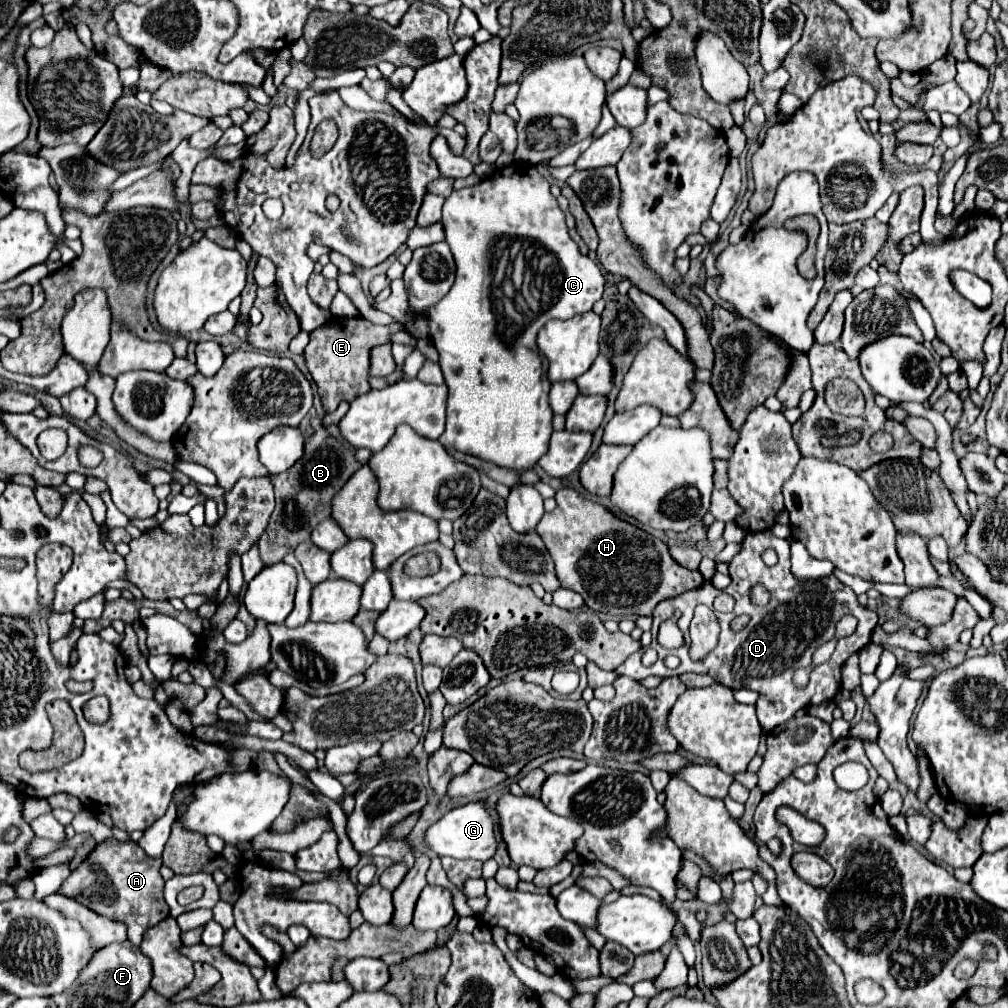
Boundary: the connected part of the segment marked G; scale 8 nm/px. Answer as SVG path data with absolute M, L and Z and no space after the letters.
M468 802L464 806L458 806L450 810L442 820L438 820L434 826L428 828L426 832L428 846L438 854L438 856L450 856L458 860L480 860L486 862L488 858L494 856L498 842L494 836L494 818L488 812L484 802Z

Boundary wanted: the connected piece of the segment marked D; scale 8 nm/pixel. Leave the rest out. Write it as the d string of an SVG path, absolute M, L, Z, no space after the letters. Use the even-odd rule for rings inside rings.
M762 530L762 532L748 532L746 538L742 540L742 548L740 552L734 556L734 560L730 562L730 574L732 574L732 584L728 586L728 594L736 600L734 612L732 614L716 614L718 622L720 622L720 640L716 644L716 648L702 660L692 660L690 658L690 636L688 636L688 626L690 620L694 616L694 608L698 604L706 604L712 608L714 596L710 598L710 592L714 594L714 586L712 584L702 584L696 590L690 590L688 594L674 598L674 600L664 600L654 608L654 626L652 626L652 638L656 638L658 634L658 626L668 620L674 610L680 610L682 616L678 620L680 630L684 630L684 638L686 644L678 650L672 650L672 654L676 654L682 660L682 666L678 670L670 670L664 664L664 658L670 654L668 650L664 650L662 646L658 646L658 662L650 668L644 668L640 658L642 652L638 650L636 654L628 656L624 664L618 666L616 674L624 674L630 676L634 680L642 680L646 676L660 676L660 678L668 678L668 676L680 676L684 672L698 672L698 674L708 674L712 678L716 678L716 682L728 686L728 688L748 688L758 692L759 699L755 704L756 715L765 732L770 732L776 726L784 724L788 718L794 716L796 710L806 708L806 706L814 706L814 704L822 704L826 700L834 700L834 696L840 692L840 670L844 666L844 662L860 652L872 636L872 628L878 624L878 614L860 606L856 600L856 594L852 592L852 588L848 588L846 584L842 584L834 574L820 578L820 580L798 580L792 572L790 572L790 542L776 538L770 530ZM766 548L774 548L780 556L780 564L776 568L768 568L760 554ZM756 584L762 586L772 586L770 592L770 600L766 606L754 606L750 600L750 592ZM746 614L750 616L750 622L744 630L740 632L732 632L730 622L738 616ZM852 614L858 618L858 628L854 630L854 634L840 638L834 650L834 656L824 662L824 664L814 664L812 662L812 654L814 650L832 640L836 634L836 624L842 616ZM798 668L810 668L810 682L806 688L798 690L792 684L792 674Z

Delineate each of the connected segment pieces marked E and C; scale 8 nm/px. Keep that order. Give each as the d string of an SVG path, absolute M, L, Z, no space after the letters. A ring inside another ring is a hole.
M362 316L356 318L330 318L324 326L310 332L310 344L304 350L308 372L318 386L318 394L322 398L324 410L332 412L338 408L342 400L352 402L354 398L366 394L368 386L368 366L372 348L386 344L392 332L398 332L398 324L378 326L368 322Z
M516 162L500 168L490 178L482 180L472 188L454 190L442 208L442 226L446 232L446 242L454 254L458 272L456 282L450 292L434 306L426 310L428 316L428 336L440 354L440 368L450 390L446 406L446 430L440 442L446 448L454 448L466 454L474 454L482 460L494 462L498 466L526 470L532 468L542 454L548 450L548 440L552 434L552 408L548 404L550 380L546 376L548 362L536 346L536 334L548 320L570 320L578 314L590 312L592 304L602 298L604 276L600 268L588 256L580 254L578 244L568 236L564 222L564 212L560 210L556 198L550 194L550 184L546 178L530 164ZM492 248L500 248L500 260L508 260L510 252L528 250L530 256L542 256L542 270L538 262L538 274L542 274L542 304L536 322L530 322L516 338L504 342L496 334L496 316L492 314L490 286L492 286Z

